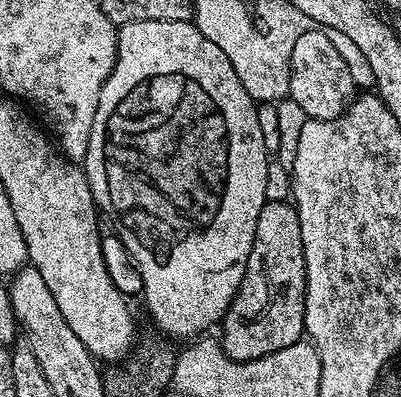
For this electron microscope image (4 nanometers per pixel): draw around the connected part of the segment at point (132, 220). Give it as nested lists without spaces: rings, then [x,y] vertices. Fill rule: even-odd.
[[[134,21],[133,23],[123,24],[119,28],[116,36],[116,60],[114,61],[114,69],[110,73],[110,77],[106,77],[106,85],[102,85],[102,97],[98,97],[98,113],[94,113],[94,129],[90,129],[90,149],[86,153],[86,157],[82,160],[84,174],[88,177],[88,184],[92,190],[92,196],[96,202],[97,208],[101,212],[104,211],[112,218],[112,227],[116,230],[118,238],[124,242],[126,250],[132,254],[132,259],[136,262],[136,267],[140,270],[140,283],[144,286],[144,299],[148,302],[148,311],[152,314],[152,319],[157,323],[159,330],[165,336],[171,337],[173,340],[184,339],[191,340],[193,337],[200,337],[205,334],[207,327],[212,327],[223,320],[224,315],[230,309],[230,305],[234,301],[234,297],[238,293],[238,289],[242,285],[242,277],[246,273],[246,265],[250,261],[250,249],[254,245],[254,229],[258,225],[258,213],[262,213],[264,204],[269,198],[268,195],[268,159],[270,163],[270,152],[266,149],[266,141],[262,141],[262,128],[258,126],[258,113],[256,108],[258,103],[246,93],[246,89],[242,87],[238,76],[234,73],[234,68],[230,65],[230,60],[213,41],[204,37],[199,32],[196,24],[192,21]]]

